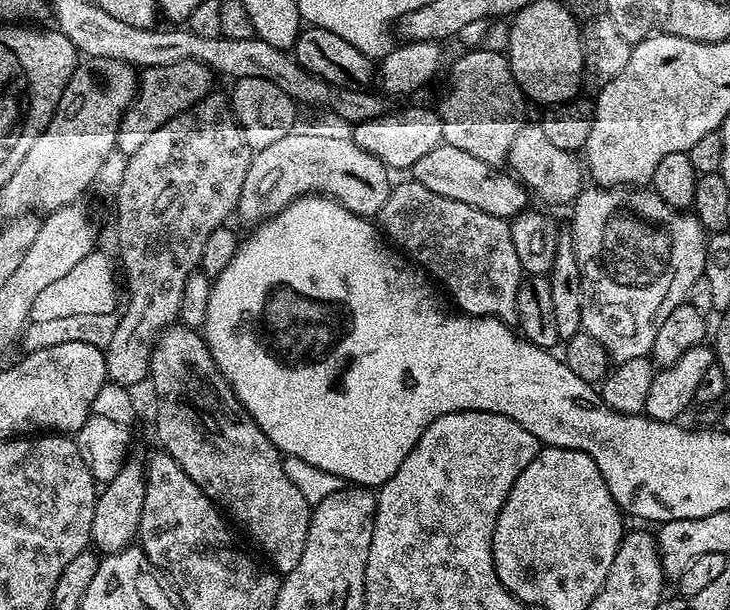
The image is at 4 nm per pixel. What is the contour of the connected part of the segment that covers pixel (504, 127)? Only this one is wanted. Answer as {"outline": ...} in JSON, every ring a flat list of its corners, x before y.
{"outline":[[479,46,460,53,448,76,449,92,438,105,444,143,458,146,458,150,466,150,466,154,487,164,503,165,518,130,526,123,526,97,520,91,504,52]]}

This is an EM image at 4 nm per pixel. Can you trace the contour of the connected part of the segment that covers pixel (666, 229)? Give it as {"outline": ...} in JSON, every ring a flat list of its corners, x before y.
{"outline":[[644,186,585,187,575,204,571,205,570,212,572,212,572,225,570,225,572,241,574,242,574,250,578,254,578,266,582,270,582,278,584,279,582,282,581,329,588,332,590,338,598,338,598,342,602,342,602,346,608,351,609,361,616,364,630,362,630,358,648,356,654,346,654,338,658,338,658,326,662,326,662,322,666,322,666,317,669,316,670,310,674,310,677,306,687,301,690,286,694,286,696,279,704,274,706,242,708,241,705,228,700,224,698,217,693,215,691,211,671,208,658,193]]}

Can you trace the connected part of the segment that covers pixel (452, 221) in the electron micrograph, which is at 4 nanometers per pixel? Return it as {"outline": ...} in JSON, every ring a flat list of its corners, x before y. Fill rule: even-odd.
{"outline":[[414,179,405,180,405,184,397,183,393,187,386,206,382,206,378,224,383,235,429,277,444,280,463,315,515,321,522,273,518,253,514,251,514,238,510,238,509,221,466,206,466,202,442,198,442,194,426,190,426,186]]}

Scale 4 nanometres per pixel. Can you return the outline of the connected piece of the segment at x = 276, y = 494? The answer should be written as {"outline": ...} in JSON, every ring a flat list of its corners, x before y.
{"outline":[[179,322,173,324,173,328,165,332,163,329,157,335,148,367,150,385,160,399,156,404,159,447,172,455,174,462,182,466,184,473,208,495,213,504,248,531,249,538,264,551,263,559,277,573,286,574,294,570,294,566,298,566,298,561,302,559,310,505,302,490,298,490,298,486,286,478,282,453,274,446,274,442,270,442,270,438,266,438,266,434,262,434,258,422,254,422,254,418,228,385,228,379,218,370,203,335,197,329,185,328]]}

